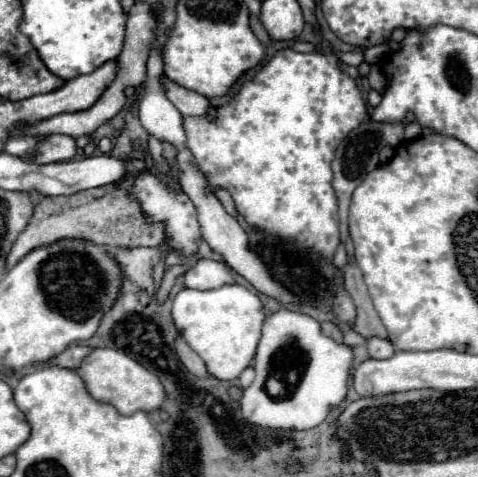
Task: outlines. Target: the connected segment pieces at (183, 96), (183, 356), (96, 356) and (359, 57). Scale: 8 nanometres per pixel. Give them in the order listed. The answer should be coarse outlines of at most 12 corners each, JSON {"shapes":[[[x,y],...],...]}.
{"shapes":[[[161,75],[167,99],[183,115],[205,115],[207,97]],[[175,337],[177,357],[197,377],[207,377],[203,359]],[[97,347],[75,371],[95,401],[121,415],[155,411],[157,375]],[[362,51],[334,54],[350,66],[358,67],[364,61]]]}

